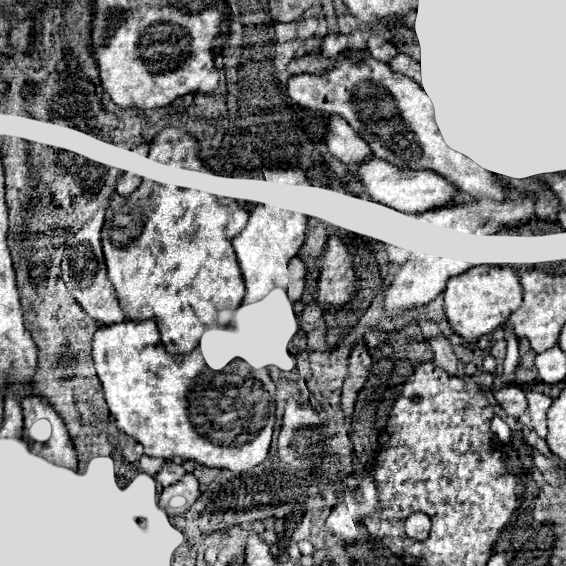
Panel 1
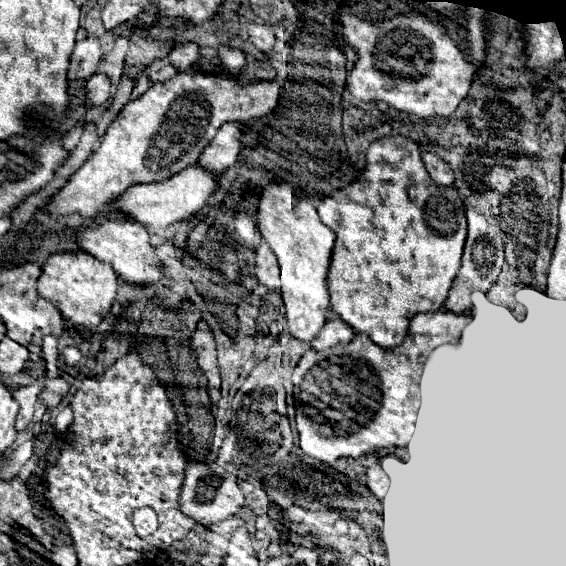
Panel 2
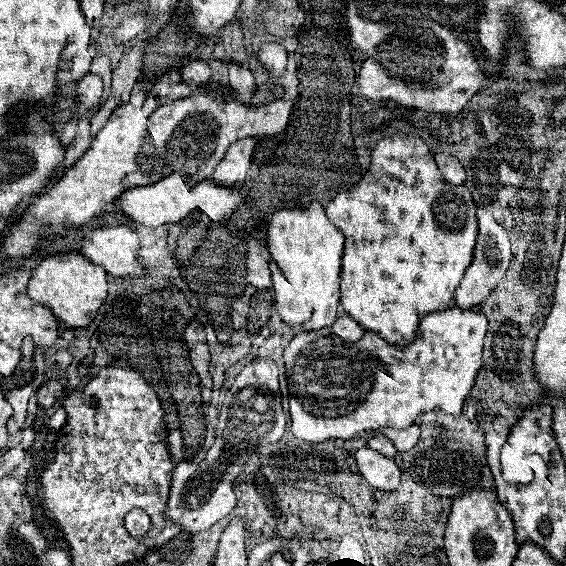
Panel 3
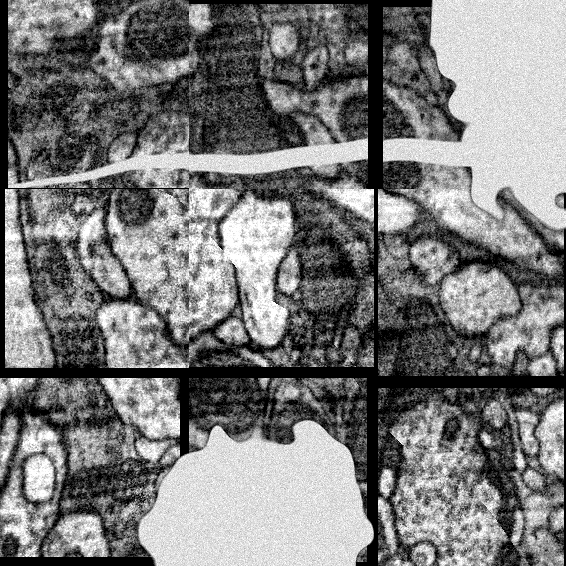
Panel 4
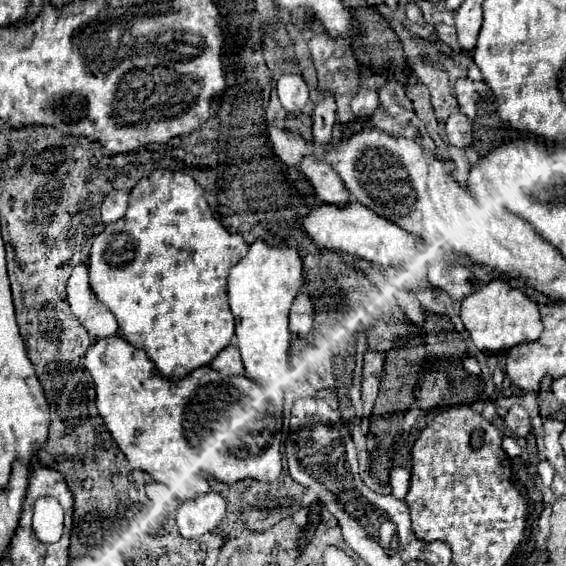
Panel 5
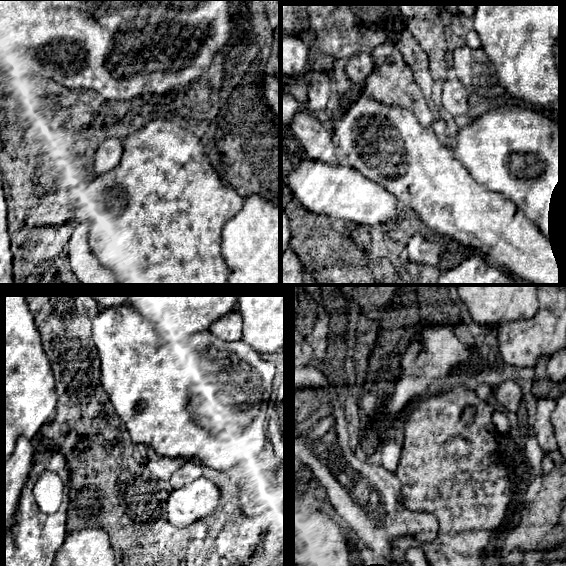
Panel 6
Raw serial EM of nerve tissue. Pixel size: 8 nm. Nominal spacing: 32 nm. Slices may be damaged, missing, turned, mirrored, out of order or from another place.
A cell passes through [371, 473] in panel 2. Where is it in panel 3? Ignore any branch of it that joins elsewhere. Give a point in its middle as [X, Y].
[382, 474]

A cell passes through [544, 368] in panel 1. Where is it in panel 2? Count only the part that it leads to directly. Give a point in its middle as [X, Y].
[10, 356]

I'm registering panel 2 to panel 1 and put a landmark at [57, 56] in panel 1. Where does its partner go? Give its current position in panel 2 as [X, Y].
[511, 63]

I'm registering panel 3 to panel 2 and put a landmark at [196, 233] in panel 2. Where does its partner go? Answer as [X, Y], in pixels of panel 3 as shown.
[187, 235]

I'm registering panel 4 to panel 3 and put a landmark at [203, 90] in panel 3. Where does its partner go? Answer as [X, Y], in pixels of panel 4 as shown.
[354, 70]

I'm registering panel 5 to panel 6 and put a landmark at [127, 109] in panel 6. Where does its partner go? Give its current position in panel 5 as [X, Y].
[129, 160]

